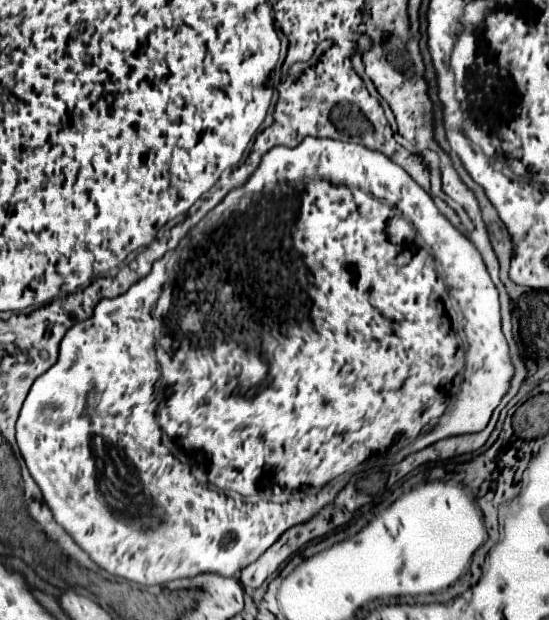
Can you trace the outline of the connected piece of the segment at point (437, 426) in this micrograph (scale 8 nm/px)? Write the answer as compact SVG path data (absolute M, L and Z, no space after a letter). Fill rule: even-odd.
M306 137L300 145L296 145L292 149L284 147L284 145L272 147L262 157L258 169L252 173L252 177L248 179L248 183L244 187L248 193L240 193L240 189L234 189L216 207L216 213L220 213L220 215L216 215L216 221L214 221L214 213L210 217L204 217L196 227L192 227L192 231L178 245L178 249L168 253L168 263L170 263L168 271L166 271L166 257L162 257L160 261L156 261L152 265L152 271L148 273L148 277L142 277L140 281L136 281L128 289L128 293L124 293L116 299L100 301L94 309L94 315L88 321L76 323L72 329L68 329L68 333L64 335L64 339L60 343L60 353L58 353L56 365L52 365L46 373L42 373L34 381L34 385L20 409L20 415L16 421L16 441L18 441L20 453L26 461L30 475L34 477L34 481L38 483L38 487L44 495L46 505L50 507L54 519L90 555L90 559L114 577L122 577L122 579L142 583L142 585L164 585L166 581L180 579L180 577L194 577L194 575L206 573L206 571L216 571L220 575L238 573L238 569L256 561L258 555L262 551L266 551L288 527L308 521L322 507L322 503L332 499L332 495L318 497L318 491L322 489L322 485L326 485L334 477L354 469L356 465L366 461L370 455L374 455L378 451L386 451L402 435L406 439L412 439L422 433L420 437L416 437L412 441L412 451L418 451L418 449L424 449L444 437L482 431L486 427L494 407L500 403L502 395L506 393L510 377L514 373L514 367L512 367L510 355L508 355L508 343L500 331L498 291L484 267L484 261L482 261L478 249L458 229L452 227L452 223L436 209L430 195L402 167L394 165L388 157L384 157L382 153L370 151L358 143ZM346 185L356 187L356 189L348 189ZM444 273L446 273L448 285L444 281ZM154 307L156 307L154 319L158 317L158 333L160 333L156 353L154 353L156 337L154 337L154 319L152 319ZM464 335L468 337L468 357L464 357L464 351L466 351ZM462 367L464 367L464 389L460 389L460 397L456 397L456 401L452 401L452 405L448 405L452 399L452 391L454 391L452 389L454 377L458 375L458 371ZM428 409L430 409L430 415L426 419L424 413ZM160 429L164 429L172 439L176 439L182 445L182 449L192 459L192 463L202 469L202 473L204 473L202 477L210 485L206 481L198 481L190 473L190 469L184 463L180 463L170 453L168 447L162 445ZM134 481L142 485L144 497L152 503L150 515L138 515L138 513L126 515L126 513L114 511L102 493L102 483L108 483L108 485L110 483L114 483L114 485L128 483L128 487L130 487ZM224 489L236 491L242 497L256 495L258 503L252 505L252 503L244 503L242 499L234 499L234 497L226 495Z

